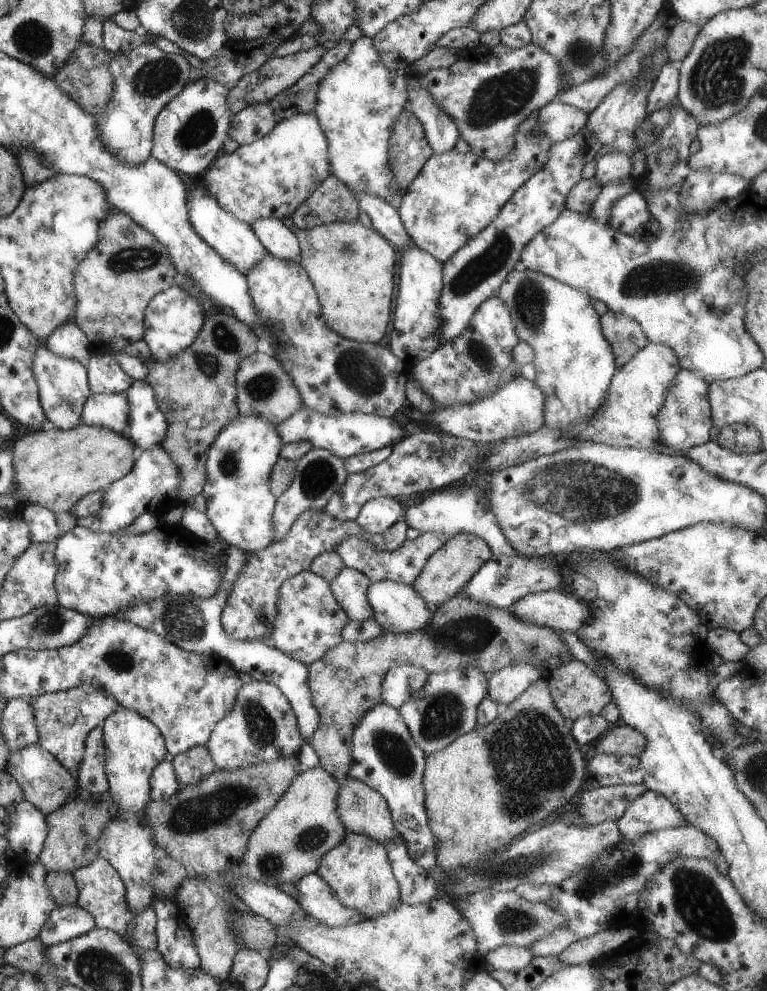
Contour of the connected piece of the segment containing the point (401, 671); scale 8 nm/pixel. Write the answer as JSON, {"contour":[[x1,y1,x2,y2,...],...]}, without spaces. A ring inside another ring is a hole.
{"contour":[[397,665,386,674,382,682,382,702,400,709,426,685,428,676,429,674,422,668,413,665]]}

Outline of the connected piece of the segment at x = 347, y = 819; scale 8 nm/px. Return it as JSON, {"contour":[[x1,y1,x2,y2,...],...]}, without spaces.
{"contour":[[350,779,341,786,338,816,348,832,368,836,382,845,396,840,398,836,387,801,360,780]]}

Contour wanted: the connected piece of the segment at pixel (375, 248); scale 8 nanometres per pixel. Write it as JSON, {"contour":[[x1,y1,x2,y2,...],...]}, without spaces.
{"contour":[[289,218,283,224,298,238,301,247,299,264,306,270,316,290,321,314,330,329,339,336,360,343,378,343,388,330,392,315,392,293,394,292,394,272,396,272,396,250,374,229,366,228,356,221,332,221,317,225,312,229,298,229]]}

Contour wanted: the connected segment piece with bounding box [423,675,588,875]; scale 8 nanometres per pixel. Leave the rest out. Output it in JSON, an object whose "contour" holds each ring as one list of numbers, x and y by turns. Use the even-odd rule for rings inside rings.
{"contour":[[541,675,539,679,532,682,526,688,526,691,520,694,511,704,501,707,499,716,492,723,481,728,476,728,467,734,462,734,454,742,450,742,448,746,425,755,426,763,423,782,426,796,426,813,430,820,430,828,432,828,434,836,436,836,436,856,438,856,436,873,441,875,454,872,458,868,464,868,464,866,468,866,472,862,478,862,484,856,496,854,496,852,503,850,508,844,521,837,529,829,533,829,537,825,549,821,557,810,560,810,566,802,573,798,576,792,580,791,580,786,582,786,582,781,585,778,588,761,586,750,580,749,576,738,572,736,570,723,564,719,564,716,562,716,555,706,550,693,547,675]]}

